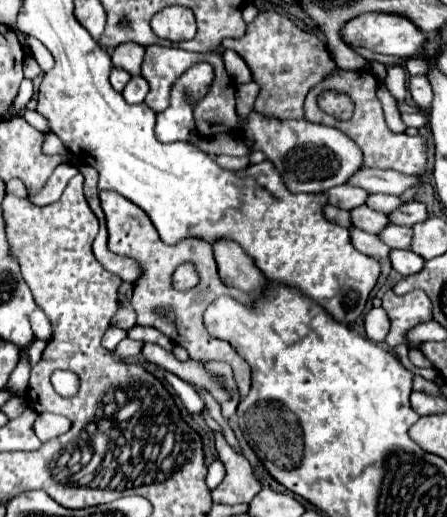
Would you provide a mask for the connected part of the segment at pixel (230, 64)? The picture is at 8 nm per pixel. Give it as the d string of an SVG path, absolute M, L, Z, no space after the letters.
M225 50L223 52L223 60L225 60L225 70L229 72L229 76L233 78L235 84L245 84L245 82L253 80L249 66L245 64L245 60L237 52Z

